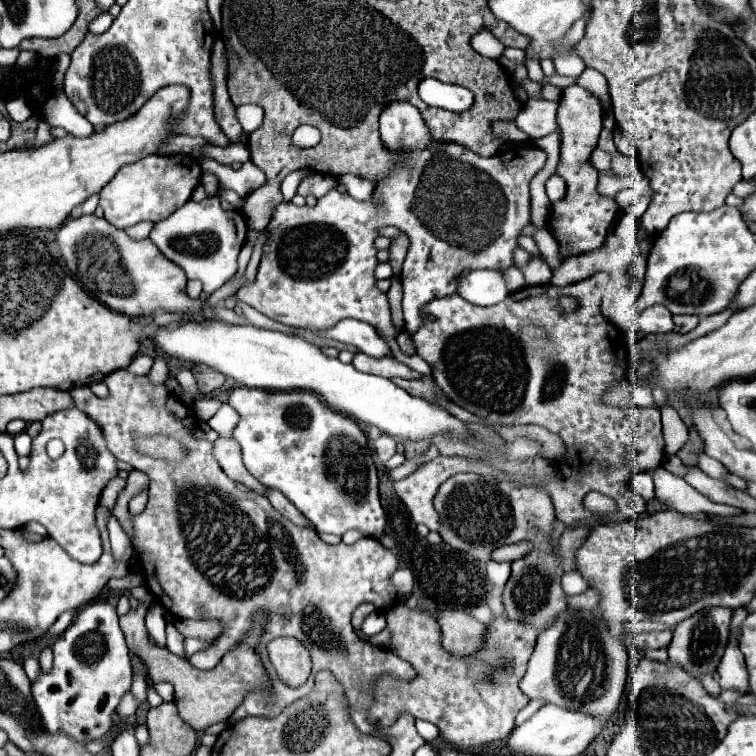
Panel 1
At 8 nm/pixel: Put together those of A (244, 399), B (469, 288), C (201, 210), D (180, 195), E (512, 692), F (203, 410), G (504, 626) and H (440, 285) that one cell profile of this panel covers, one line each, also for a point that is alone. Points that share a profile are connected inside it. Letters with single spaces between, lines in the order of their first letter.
A
B
C
D
E G
F
H

